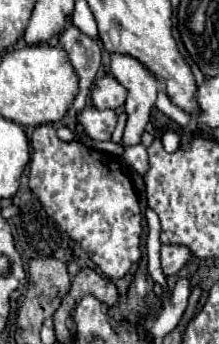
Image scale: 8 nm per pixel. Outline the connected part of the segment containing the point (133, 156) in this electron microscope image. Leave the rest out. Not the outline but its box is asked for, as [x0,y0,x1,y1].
[124,145,148,171]

